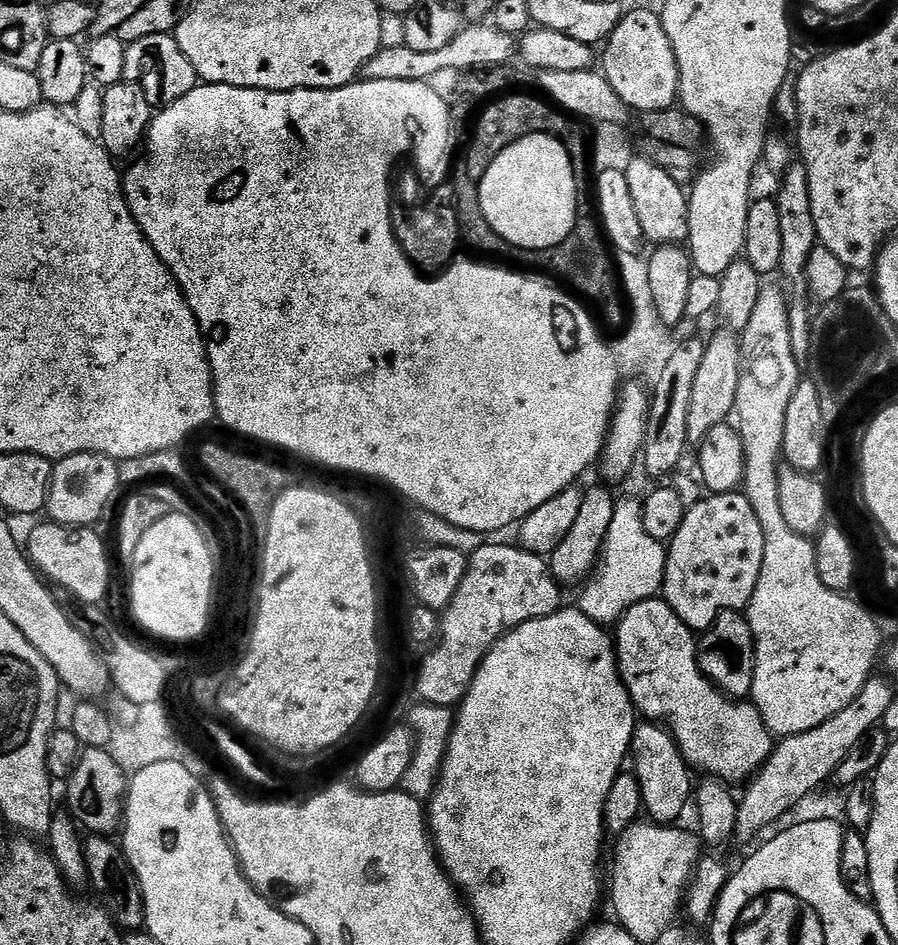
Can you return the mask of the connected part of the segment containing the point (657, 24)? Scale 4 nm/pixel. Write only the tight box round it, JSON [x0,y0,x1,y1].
[602,8,680,113]

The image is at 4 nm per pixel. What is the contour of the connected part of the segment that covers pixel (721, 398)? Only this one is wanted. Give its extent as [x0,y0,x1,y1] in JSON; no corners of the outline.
[686,331,740,442]

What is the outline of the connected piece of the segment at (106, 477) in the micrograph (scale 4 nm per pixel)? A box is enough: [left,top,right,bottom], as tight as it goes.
[46,452,121,526]

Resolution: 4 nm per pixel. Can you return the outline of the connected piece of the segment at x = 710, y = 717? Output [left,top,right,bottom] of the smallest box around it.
[614,598,774,782]

